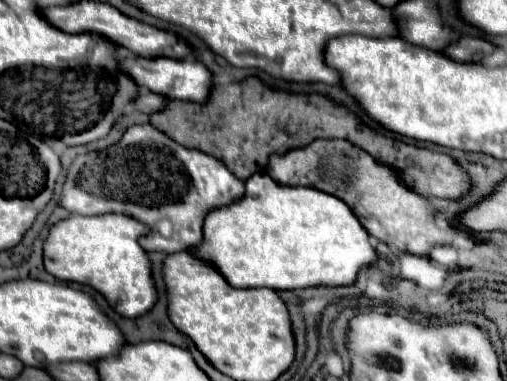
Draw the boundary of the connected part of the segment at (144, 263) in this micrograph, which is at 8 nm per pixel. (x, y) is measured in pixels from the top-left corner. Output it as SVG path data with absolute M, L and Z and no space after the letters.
M123 214L79 216L57 222L47 232L43 244L43 266L49 274L65 282L79 282L97 290L113 310L125 318L139 318L151 310L157 300L151 280L151 262L137 238L147 234L147 226Z

